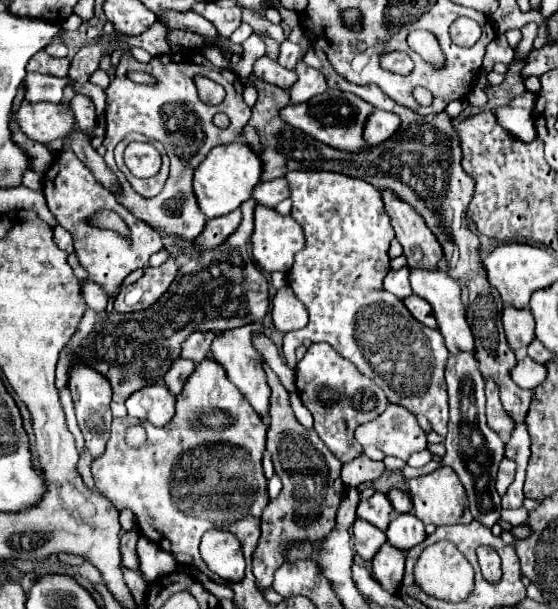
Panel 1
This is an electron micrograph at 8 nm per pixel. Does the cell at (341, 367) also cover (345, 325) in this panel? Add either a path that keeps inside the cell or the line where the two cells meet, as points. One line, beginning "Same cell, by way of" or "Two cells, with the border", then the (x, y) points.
Two cells, with the border (313, 343), (326, 342), (330, 344), (343, 358), (353, 362), (361, 374), (364, 374), (367, 378), (372, 378), (375, 384), (387, 395), (389, 402)

